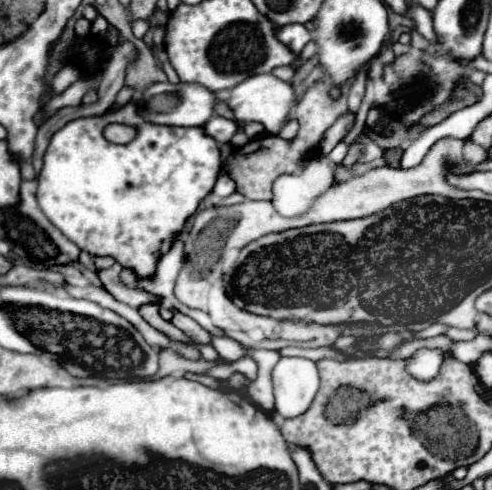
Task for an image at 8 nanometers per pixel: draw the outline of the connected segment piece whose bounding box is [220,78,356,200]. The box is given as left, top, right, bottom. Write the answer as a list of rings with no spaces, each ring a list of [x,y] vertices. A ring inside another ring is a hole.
[[[350,78],[346,86],[342,86],[342,98],[330,98],[330,82],[320,80],[312,88],[304,92],[304,96],[298,100],[294,108],[294,118],[300,122],[300,130],[292,140],[284,140],[280,136],[264,134],[256,140],[250,140],[242,148],[234,148],[226,160],[222,162],[220,176],[230,176],[236,182],[236,192],[246,196],[246,200],[270,200],[272,198],[272,182],[280,174],[296,172],[304,160],[318,154],[318,144],[324,136],[324,132],[348,112],[348,92],[352,88],[356,78]]]

